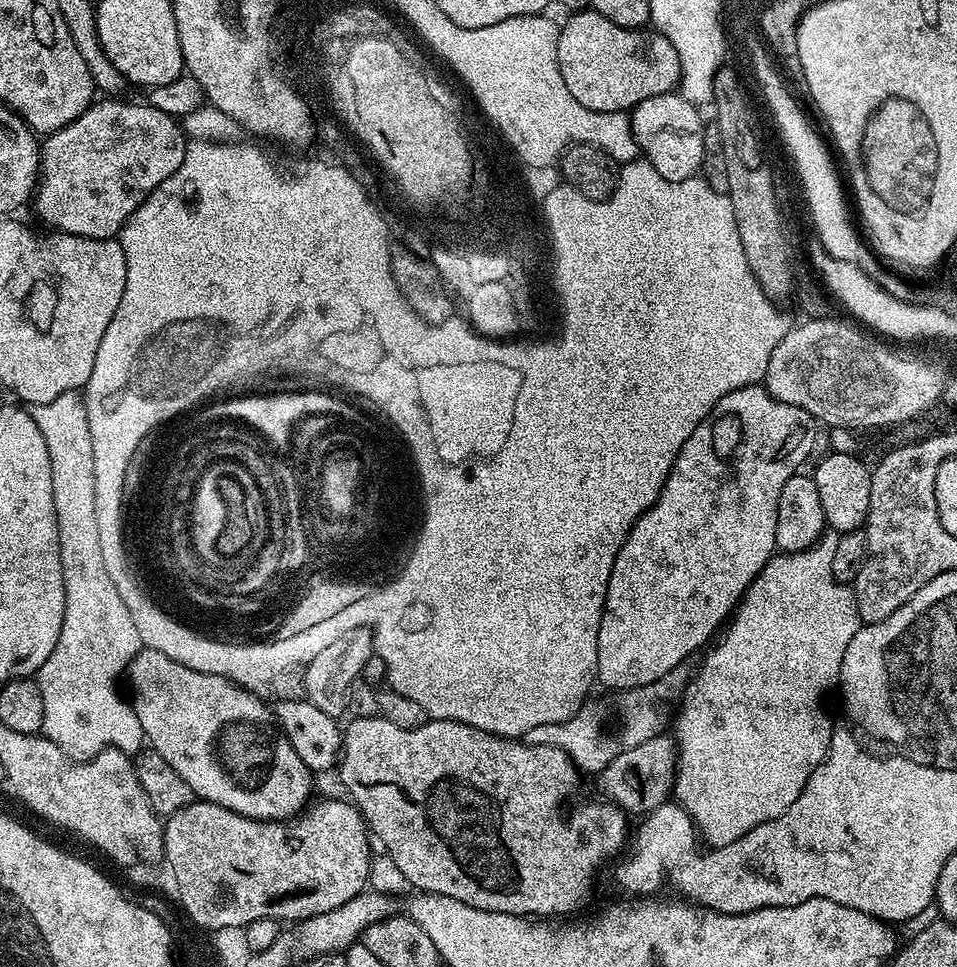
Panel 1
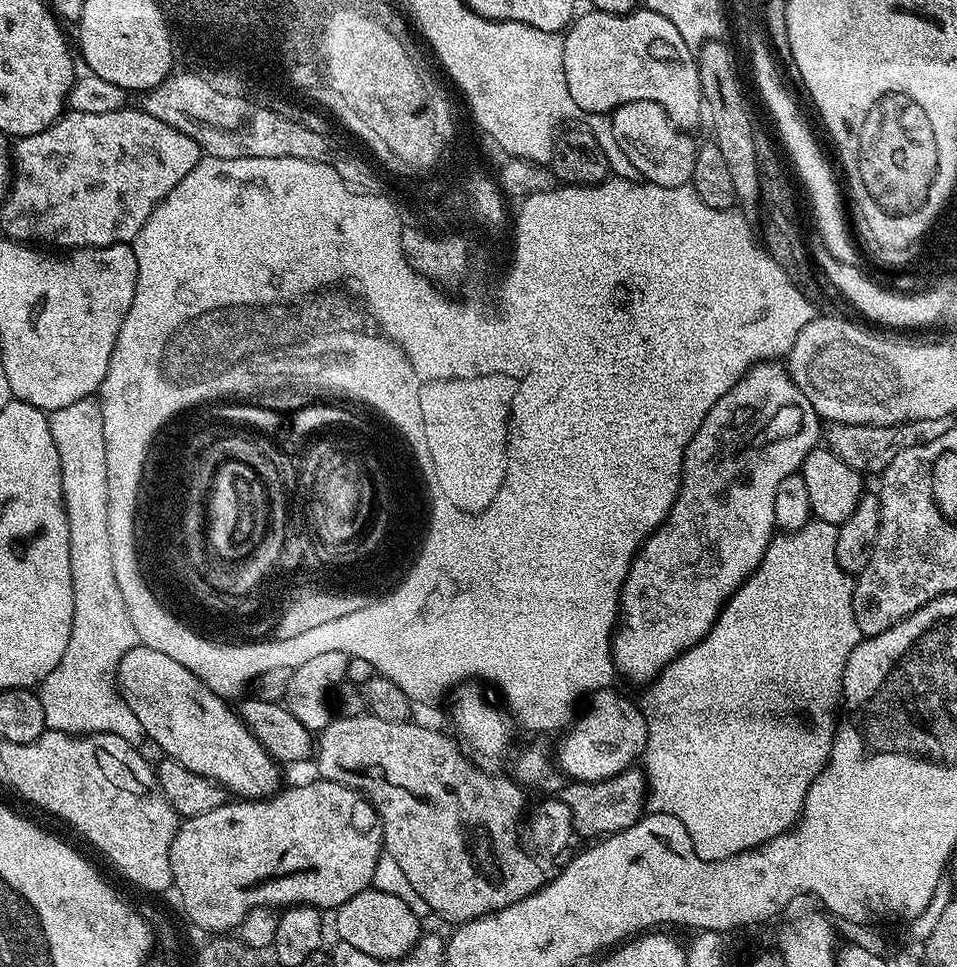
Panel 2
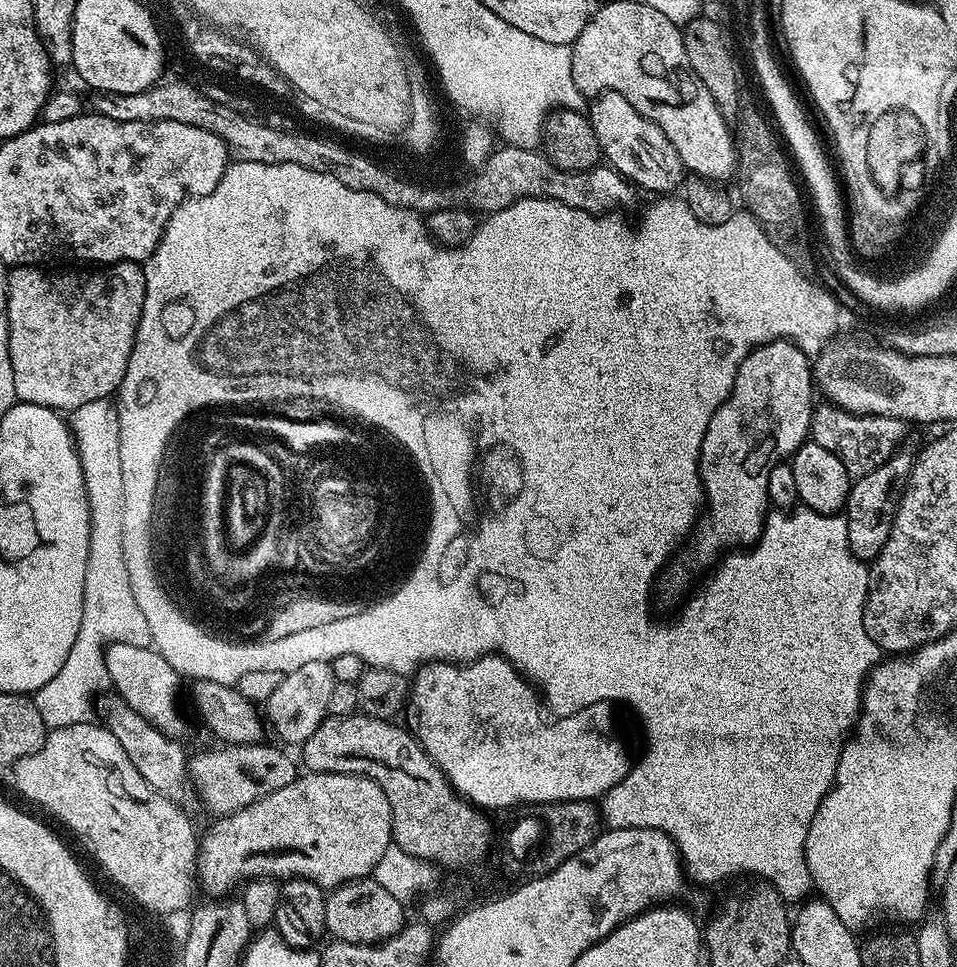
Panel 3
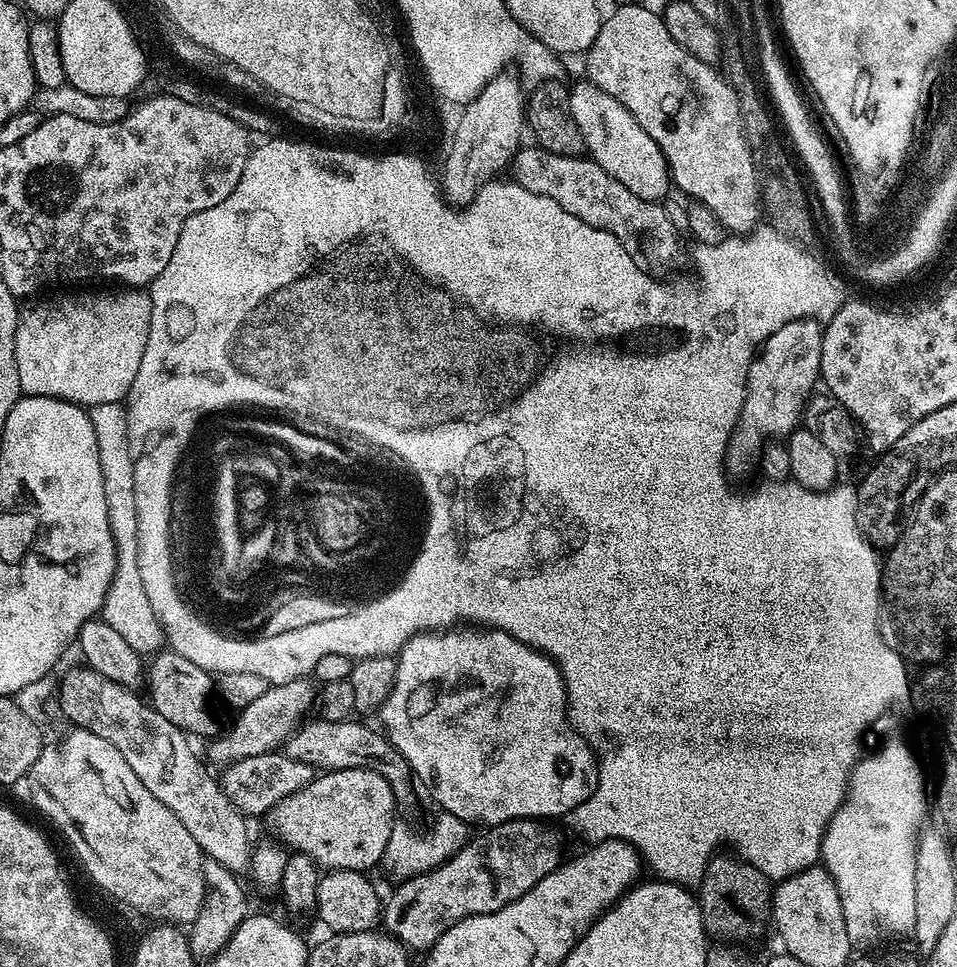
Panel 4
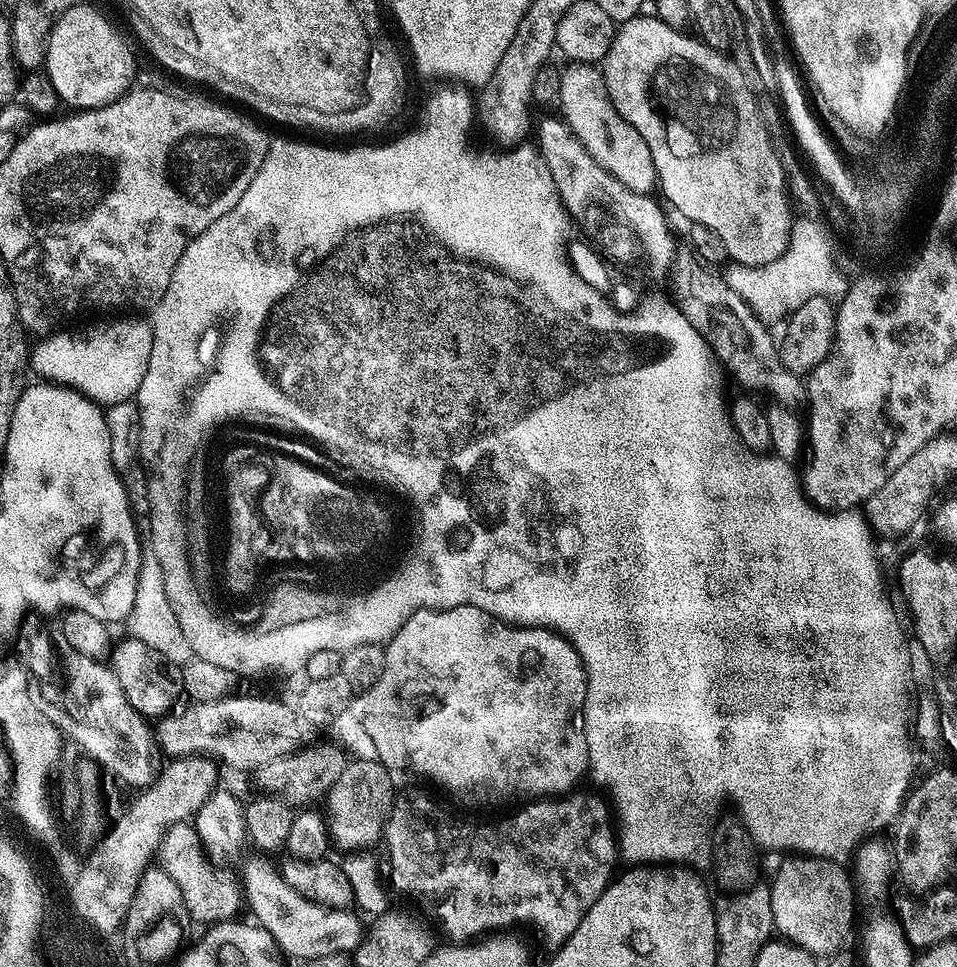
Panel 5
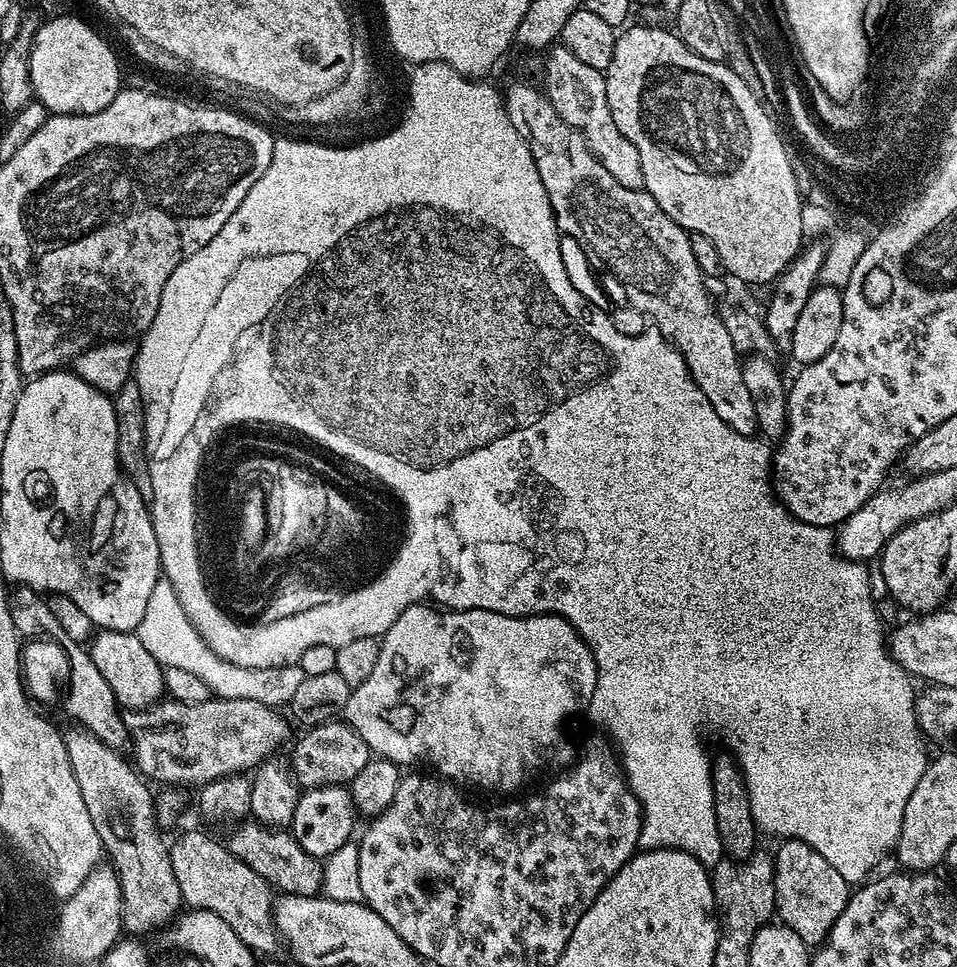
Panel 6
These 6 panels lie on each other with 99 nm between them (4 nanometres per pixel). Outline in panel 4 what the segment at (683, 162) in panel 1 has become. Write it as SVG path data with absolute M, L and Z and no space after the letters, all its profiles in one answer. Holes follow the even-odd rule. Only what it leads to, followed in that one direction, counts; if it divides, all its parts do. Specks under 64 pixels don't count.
M591 82L583 83L568 88L568 112L582 134L587 155L598 162L606 174L618 178L618 182L622 182L630 194L663 201L663 196L670 189L670 177L664 151L658 142L654 142L654 138L650 138L650 134L638 126L634 114L630 114L616 98L610 98L610 94L598 90L598 86Z

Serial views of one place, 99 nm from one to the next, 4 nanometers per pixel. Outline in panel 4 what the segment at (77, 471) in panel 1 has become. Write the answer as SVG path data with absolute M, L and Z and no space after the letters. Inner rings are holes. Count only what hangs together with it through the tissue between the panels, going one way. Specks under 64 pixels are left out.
M102 402L87 409L90 422L94 426L94 438L98 438L98 458L102 466L102 482L106 486L106 510L110 516L110 530L116 547L116 569L110 582L110 590L104 595L102 619L134 650L141 654L155 654L165 647L164 628L146 598L142 587L142 574L138 574L138 508L129 503L122 512L122 488L131 485L134 474L134 453L128 437L128 410L123 403Z

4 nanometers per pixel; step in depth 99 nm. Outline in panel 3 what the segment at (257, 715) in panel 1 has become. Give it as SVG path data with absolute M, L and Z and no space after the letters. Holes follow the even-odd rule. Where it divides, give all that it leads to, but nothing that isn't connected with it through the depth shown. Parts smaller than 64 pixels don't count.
M126 642L109 644L104 649L104 661L108 671L107 683L121 696L133 710L138 710L142 718L146 718L158 730L173 738L183 737L184 720L180 717L180 708L176 703L180 700L180 673L162 658L155 648L139 648L126 646Z

